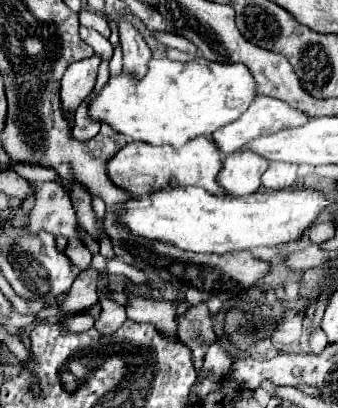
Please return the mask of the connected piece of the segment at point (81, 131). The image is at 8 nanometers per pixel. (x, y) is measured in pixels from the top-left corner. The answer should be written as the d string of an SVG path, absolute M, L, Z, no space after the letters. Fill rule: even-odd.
M89 98L77 108L77 112L75 112L75 126L73 126L73 136L77 138L77 140L89 140L89 138L93 138L93 136L97 136L100 131L101 124L99 122L95 122L89 117Z

